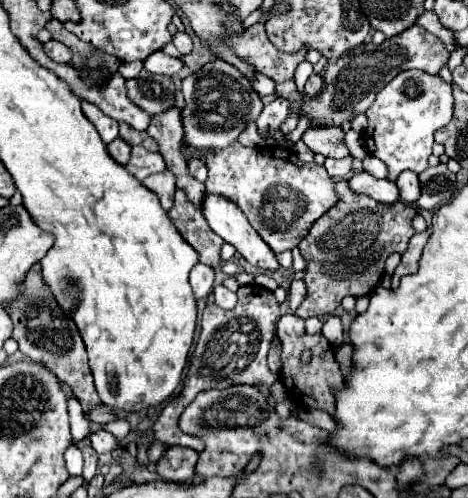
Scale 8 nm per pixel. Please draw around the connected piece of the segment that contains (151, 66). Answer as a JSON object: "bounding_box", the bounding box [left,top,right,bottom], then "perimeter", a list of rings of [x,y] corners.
{"bounding_box":[144,51,184,75],"perimeter":[[[162,51],[152,53],[152,55],[144,61],[144,69],[148,69],[150,73],[160,73],[160,75],[176,75],[182,67],[184,67],[182,59],[168,57],[168,55],[164,55]]]}

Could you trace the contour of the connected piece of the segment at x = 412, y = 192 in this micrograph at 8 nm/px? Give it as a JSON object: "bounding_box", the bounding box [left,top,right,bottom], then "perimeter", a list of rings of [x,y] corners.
{"bounding_box":[396,171,420,203],"perimeter":[[[404,171],[398,179],[396,185],[400,189],[400,201],[404,203],[414,203],[418,199],[418,191],[420,191],[420,183],[418,177],[412,177],[412,171]]]}

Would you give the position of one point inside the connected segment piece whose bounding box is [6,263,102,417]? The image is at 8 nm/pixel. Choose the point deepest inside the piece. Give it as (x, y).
(44, 334)

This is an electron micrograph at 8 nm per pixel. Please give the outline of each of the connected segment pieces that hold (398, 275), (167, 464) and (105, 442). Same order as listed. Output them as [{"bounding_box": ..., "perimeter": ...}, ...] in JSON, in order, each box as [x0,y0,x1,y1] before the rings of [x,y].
[{"bounding_box":[392,231,430,291],"perimeter":[[[424,231],[424,233],[416,233],[416,235],[410,239],[408,249],[406,249],[406,253],[402,255],[400,265],[396,267],[396,271],[394,271],[394,275],[392,275],[392,289],[394,289],[394,291],[396,291],[396,287],[398,287],[398,283],[400,283],[400,279],[402,279],[404,275],[410,275],[410,273],[416,273],[416,271],[418,271],[418,263],[420,263],[420,257],[422,257],[422,251],[424,251],[424,245],[426,245],[428,237],[430,237],[430,233]]]},{"bounding_box":[158,447,198,481],"perimeter":[[[170,447],[170,451],[166,451],[158,461],[158,475],[168,481],[192,481],[196,459],[198,451],[190,447]]]},{"bounding_box":[90,429,120,453],"perimeter":[[[104,429],[92,433],[90,439],[92,439],[92,447],[94,447],[98,453],[114,453],[114,451],[120,451],[118,439],[116,439],[112,433],[104,431]]]}]

